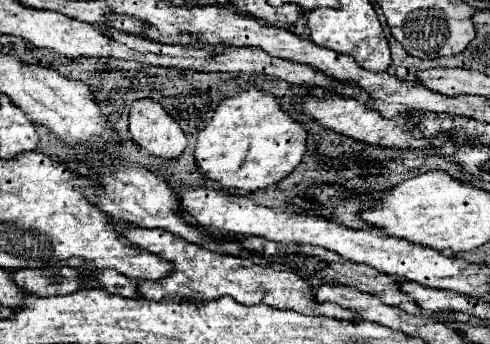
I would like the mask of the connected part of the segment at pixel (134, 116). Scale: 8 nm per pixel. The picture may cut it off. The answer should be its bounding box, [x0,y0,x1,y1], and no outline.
[129,99,187,159]

